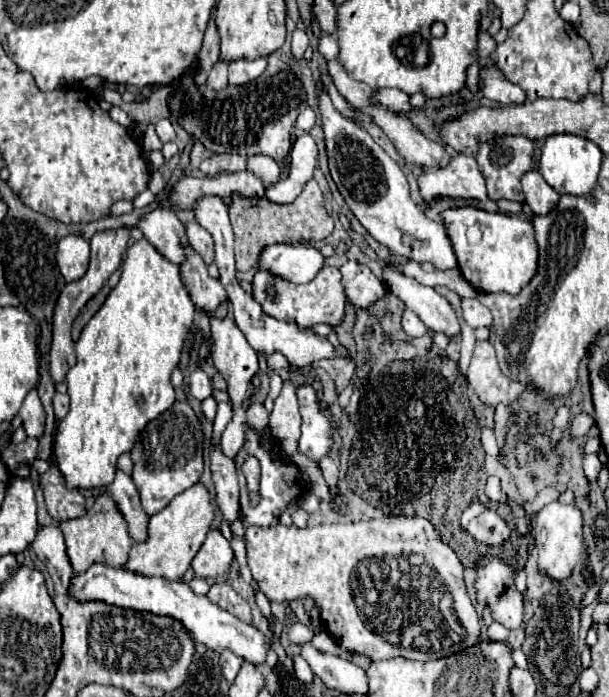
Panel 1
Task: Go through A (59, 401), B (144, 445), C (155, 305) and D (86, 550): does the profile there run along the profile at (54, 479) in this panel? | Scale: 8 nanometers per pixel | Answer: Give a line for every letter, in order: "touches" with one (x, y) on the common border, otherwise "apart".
A: apart
B: apart
C: touches (63, 478)
D: touches (73, 518)

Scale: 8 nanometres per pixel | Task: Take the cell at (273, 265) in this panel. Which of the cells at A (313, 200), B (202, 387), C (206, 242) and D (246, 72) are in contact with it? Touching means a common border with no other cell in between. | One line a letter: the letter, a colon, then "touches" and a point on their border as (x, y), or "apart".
A: touches (276, 243)
B: apart
C: apart
D: apart

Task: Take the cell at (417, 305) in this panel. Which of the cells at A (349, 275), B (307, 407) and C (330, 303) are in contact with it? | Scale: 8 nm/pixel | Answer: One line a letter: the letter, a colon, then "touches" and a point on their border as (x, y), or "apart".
A: touches (385, 287)
B: apart
C: apart

